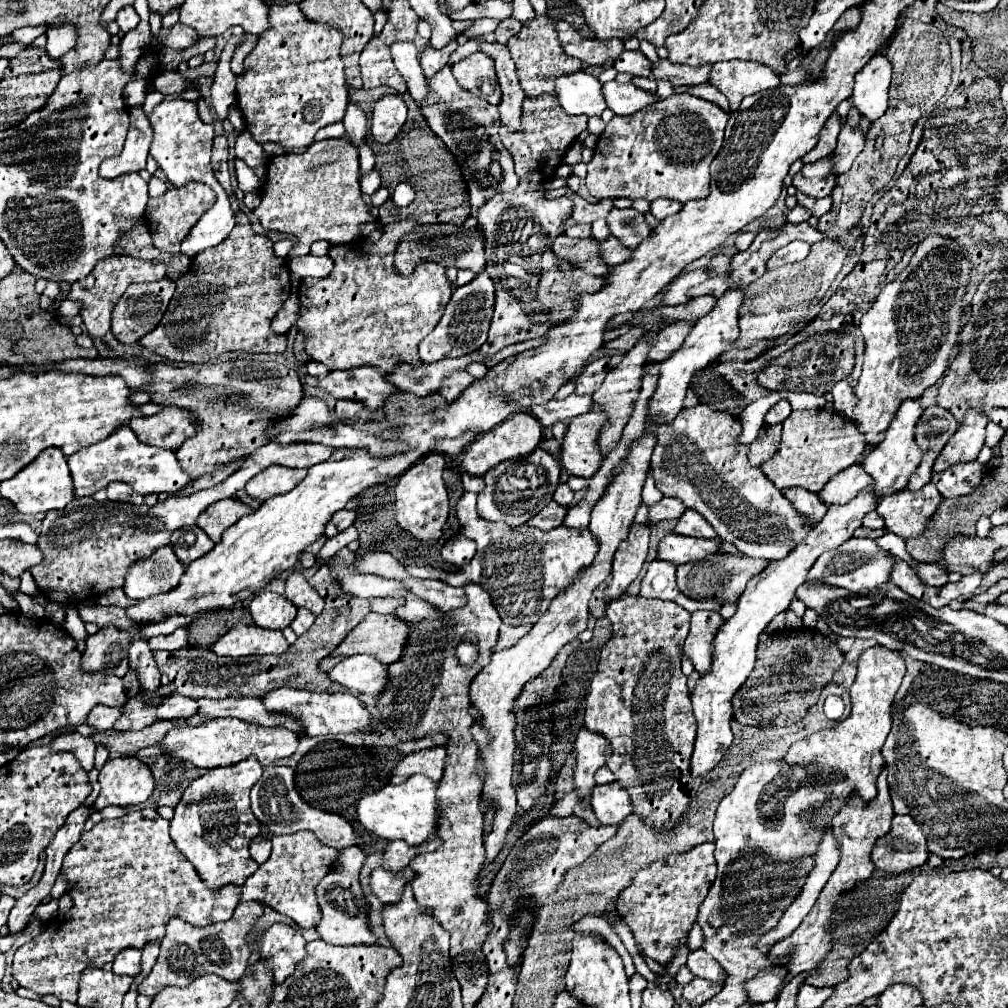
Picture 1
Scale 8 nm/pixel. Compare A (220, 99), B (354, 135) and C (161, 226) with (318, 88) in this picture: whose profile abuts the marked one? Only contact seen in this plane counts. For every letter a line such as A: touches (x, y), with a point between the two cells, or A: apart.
A: touches (235, 89)
B: touches (344, 110)
C: apart

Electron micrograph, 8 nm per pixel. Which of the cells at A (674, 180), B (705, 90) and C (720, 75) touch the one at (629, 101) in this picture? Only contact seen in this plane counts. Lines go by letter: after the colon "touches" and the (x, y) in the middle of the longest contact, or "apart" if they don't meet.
A: touches (636, 111)
B: apart
C: apart

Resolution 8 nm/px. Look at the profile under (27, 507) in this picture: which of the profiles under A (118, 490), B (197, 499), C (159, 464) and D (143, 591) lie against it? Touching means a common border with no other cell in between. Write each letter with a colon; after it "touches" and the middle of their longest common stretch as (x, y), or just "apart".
A: apart
B: touches (63, 507)
C: touches (70, 476)
D: apart

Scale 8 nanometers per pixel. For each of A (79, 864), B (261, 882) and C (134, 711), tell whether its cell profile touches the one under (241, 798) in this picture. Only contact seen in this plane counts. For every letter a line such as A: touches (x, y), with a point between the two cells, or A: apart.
A: touches (194, 866)
B: touches (250, 875)
C: apart

